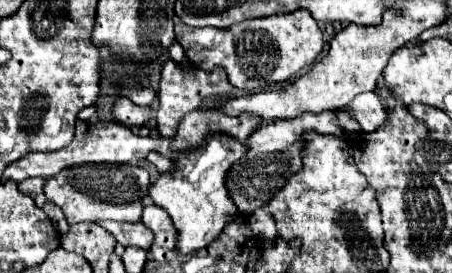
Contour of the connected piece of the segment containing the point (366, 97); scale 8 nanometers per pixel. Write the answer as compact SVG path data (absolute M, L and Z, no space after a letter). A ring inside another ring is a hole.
M363 93L363 95L355 97L349 103L349 109L351 109L351 115L361 123L365 133L373 133L379 127L387 125L389 111L387 111L383 99L377 97L377 93ZM361 101L365 101L365 103L361 103Z

